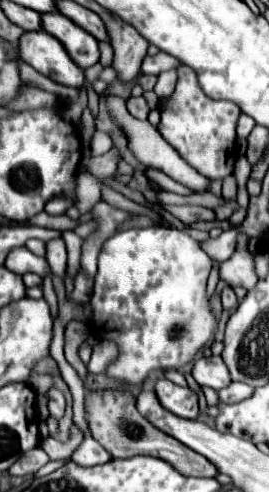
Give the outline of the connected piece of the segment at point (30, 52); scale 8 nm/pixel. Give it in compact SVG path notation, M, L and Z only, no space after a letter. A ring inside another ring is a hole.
M25 31L19 39L19 57L41 75L67 87L83 85L83 71L73 63L63 45L45 31Z

